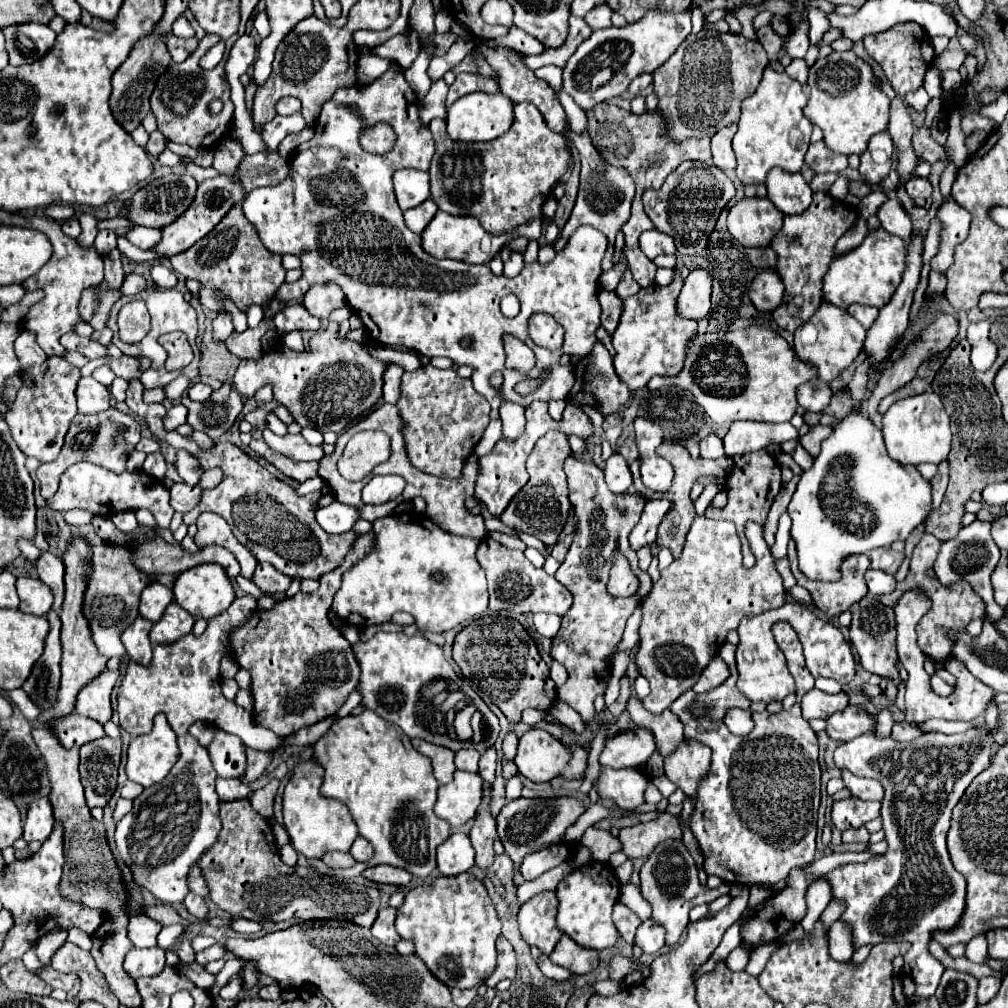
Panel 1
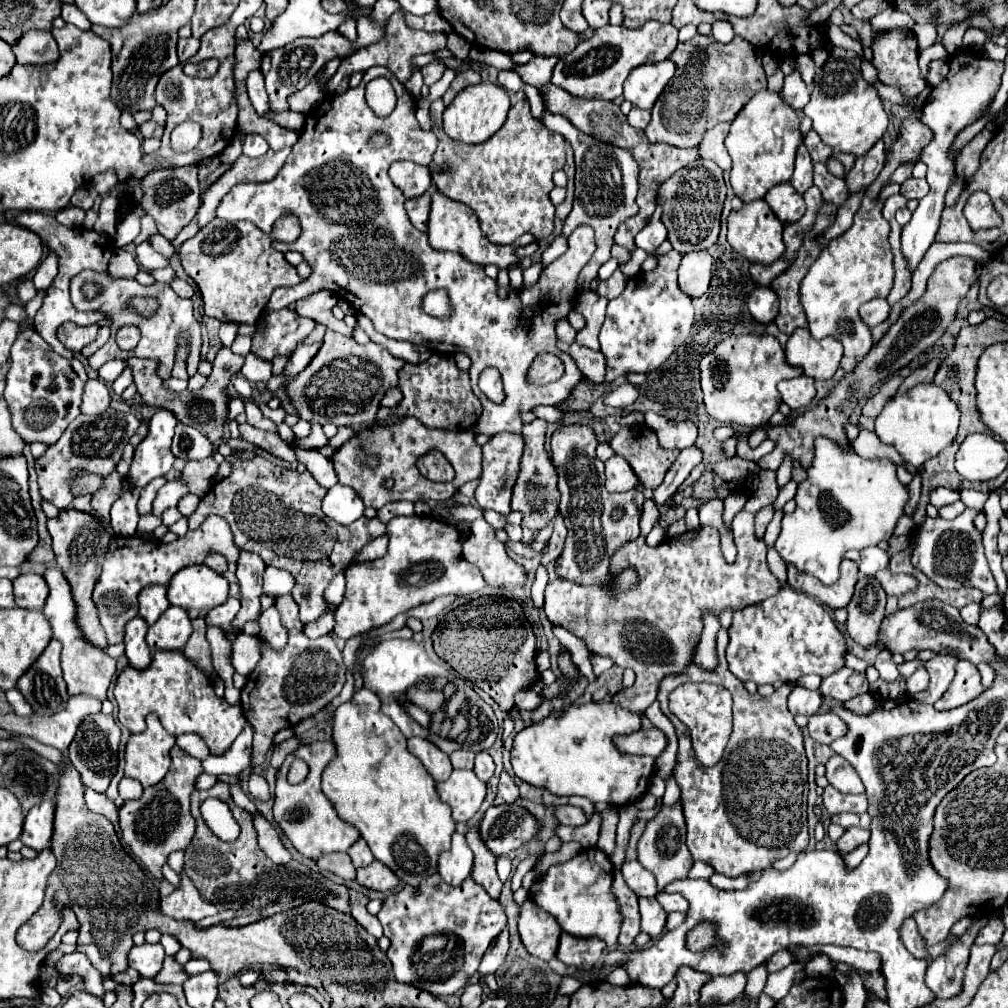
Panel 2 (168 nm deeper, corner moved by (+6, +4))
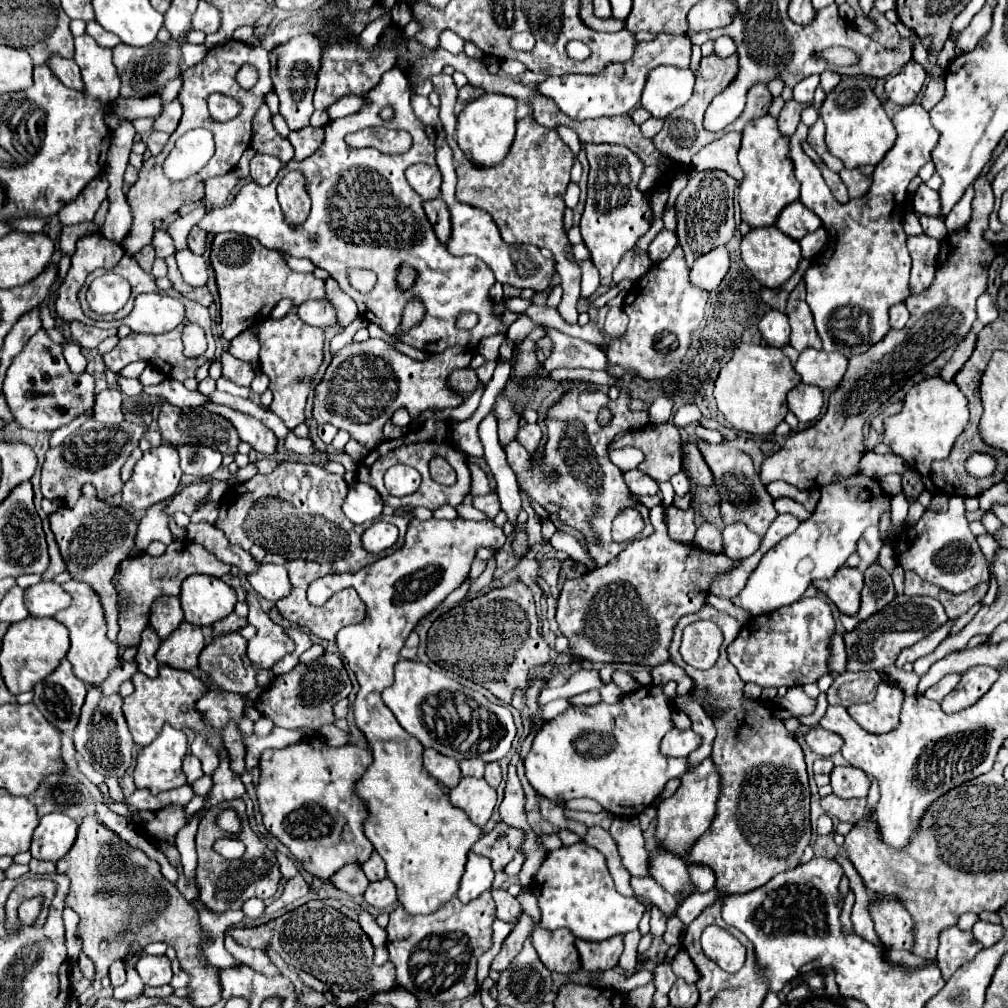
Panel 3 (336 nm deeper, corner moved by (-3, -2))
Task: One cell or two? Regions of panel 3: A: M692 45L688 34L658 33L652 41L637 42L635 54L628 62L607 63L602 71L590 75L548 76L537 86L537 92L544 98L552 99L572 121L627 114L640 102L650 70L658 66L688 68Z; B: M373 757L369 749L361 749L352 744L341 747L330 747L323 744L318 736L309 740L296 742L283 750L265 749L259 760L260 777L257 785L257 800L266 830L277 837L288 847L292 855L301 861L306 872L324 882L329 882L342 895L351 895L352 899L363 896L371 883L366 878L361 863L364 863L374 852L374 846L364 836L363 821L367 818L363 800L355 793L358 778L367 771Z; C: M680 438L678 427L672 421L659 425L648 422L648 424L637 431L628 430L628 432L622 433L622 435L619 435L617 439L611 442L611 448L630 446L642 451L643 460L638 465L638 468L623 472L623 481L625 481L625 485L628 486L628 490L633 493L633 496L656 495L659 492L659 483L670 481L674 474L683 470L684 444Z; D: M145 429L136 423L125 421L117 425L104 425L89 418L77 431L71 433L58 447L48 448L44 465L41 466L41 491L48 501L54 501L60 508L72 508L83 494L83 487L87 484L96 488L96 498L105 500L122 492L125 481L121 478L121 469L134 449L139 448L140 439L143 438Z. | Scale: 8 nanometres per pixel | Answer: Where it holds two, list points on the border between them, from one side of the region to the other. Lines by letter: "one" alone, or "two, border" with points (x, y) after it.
A: one
B: two, border (360, 864), (356, 862), (344, 864), (328, 880)
C: two, border (636, 468), (647, 474), (658, 483)
D: one

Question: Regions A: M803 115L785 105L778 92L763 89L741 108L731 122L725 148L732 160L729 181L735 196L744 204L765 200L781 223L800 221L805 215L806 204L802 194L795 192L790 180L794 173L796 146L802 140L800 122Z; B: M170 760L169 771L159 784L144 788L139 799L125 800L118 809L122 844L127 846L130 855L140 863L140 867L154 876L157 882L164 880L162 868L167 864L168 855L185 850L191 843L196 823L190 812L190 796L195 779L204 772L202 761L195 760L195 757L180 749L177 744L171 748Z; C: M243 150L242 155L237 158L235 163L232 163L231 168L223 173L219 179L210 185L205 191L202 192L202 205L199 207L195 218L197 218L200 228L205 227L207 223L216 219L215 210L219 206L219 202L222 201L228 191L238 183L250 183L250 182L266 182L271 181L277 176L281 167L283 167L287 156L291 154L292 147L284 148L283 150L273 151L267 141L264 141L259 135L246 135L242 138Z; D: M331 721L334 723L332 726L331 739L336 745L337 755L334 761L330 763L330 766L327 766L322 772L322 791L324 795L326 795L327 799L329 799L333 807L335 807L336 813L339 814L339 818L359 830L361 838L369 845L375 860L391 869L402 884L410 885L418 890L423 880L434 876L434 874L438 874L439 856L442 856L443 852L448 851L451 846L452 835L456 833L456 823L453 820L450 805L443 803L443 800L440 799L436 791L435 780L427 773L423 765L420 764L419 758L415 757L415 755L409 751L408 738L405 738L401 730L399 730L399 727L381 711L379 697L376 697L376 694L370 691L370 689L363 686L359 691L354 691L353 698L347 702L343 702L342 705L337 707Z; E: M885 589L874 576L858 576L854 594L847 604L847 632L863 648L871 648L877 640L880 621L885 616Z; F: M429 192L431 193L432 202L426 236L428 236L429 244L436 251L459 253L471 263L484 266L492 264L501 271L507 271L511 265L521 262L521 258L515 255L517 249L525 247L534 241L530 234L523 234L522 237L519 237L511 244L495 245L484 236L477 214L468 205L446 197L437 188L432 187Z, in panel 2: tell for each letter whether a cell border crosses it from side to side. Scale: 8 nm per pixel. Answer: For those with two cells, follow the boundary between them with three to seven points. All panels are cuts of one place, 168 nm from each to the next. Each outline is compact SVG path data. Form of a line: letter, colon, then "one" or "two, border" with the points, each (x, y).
A: two, border (789, 182), (775, 185), (763, 197), (764, 199)
B: one
C: two, border (269, 147), (258, 159), (242, 155)
D: one
E: one
F: one

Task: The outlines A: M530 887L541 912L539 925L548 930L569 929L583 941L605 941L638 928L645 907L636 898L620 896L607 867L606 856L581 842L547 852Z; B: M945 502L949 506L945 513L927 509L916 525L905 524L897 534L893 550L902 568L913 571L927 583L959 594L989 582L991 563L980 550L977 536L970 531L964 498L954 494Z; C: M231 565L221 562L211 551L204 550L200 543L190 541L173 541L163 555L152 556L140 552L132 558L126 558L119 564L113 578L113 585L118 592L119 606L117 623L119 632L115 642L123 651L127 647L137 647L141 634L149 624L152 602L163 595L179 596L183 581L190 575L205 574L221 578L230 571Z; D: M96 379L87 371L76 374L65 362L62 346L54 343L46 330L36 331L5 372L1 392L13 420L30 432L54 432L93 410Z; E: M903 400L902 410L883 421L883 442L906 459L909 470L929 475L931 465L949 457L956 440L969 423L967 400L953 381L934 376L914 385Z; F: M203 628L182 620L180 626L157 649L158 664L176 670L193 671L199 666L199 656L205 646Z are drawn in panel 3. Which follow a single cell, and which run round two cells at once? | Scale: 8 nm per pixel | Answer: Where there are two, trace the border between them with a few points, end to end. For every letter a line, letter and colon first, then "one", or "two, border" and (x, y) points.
A: one
B: one
C: one
D: one
E: one
F: one

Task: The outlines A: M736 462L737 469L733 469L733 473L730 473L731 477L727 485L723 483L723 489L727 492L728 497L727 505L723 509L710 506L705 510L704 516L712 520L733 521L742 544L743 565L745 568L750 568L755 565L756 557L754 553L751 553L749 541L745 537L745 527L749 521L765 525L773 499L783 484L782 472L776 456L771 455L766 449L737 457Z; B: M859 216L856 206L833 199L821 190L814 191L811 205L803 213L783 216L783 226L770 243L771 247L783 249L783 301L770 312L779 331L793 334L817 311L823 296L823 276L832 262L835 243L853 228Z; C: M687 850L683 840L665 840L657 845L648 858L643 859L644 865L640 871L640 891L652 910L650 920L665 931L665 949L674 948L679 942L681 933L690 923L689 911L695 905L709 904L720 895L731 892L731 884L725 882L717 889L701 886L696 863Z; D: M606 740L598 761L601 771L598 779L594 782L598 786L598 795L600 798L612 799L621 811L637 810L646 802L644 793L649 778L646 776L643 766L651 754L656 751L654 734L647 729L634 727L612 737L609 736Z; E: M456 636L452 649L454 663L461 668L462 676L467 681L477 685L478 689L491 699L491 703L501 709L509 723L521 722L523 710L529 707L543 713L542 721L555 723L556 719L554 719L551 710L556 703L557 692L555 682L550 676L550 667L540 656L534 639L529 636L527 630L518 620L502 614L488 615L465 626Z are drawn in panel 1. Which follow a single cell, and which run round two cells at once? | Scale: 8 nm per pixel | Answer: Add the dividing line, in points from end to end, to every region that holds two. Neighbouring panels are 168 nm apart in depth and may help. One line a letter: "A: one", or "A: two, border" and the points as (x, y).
A: one
B: one
C: one
D: two, border (601, 768), (622, 768), (642, 768)
E: one

